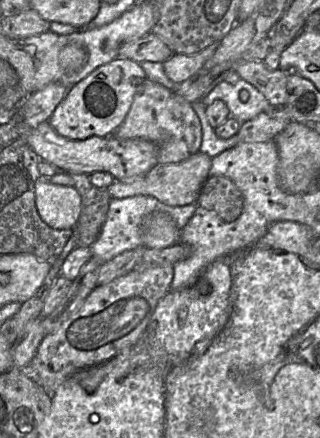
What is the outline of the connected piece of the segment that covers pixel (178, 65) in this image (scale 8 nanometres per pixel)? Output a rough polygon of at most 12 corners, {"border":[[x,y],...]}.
{"border":[[215,45],[193,55],[173,54],[163,63],[180,84],[199,72]]}

